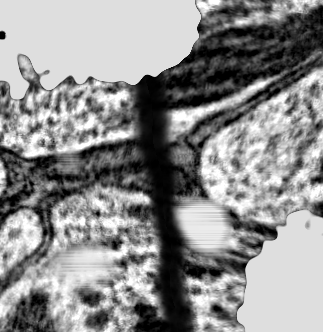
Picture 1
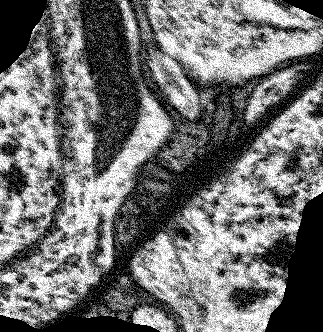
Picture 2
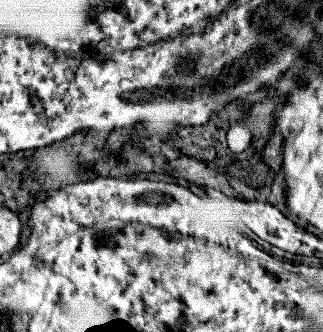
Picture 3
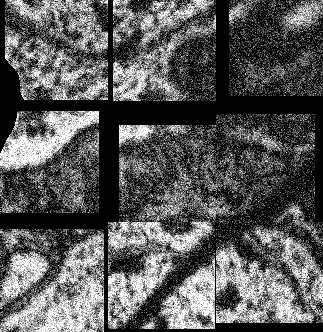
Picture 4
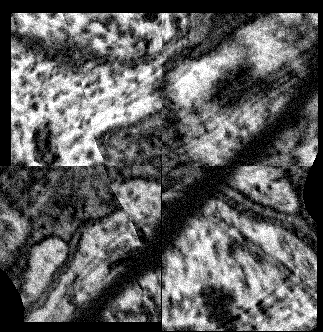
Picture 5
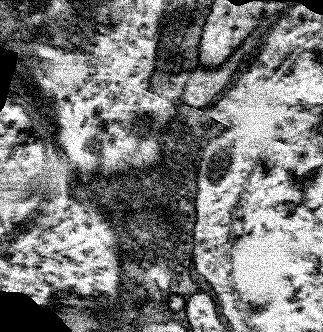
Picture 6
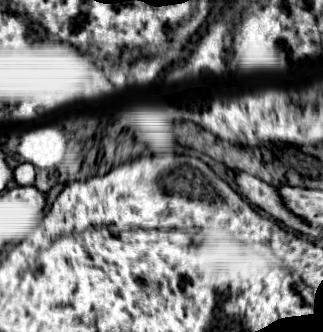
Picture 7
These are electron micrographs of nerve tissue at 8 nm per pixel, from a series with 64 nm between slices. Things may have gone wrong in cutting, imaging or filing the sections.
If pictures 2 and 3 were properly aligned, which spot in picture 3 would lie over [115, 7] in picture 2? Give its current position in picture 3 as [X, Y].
[283, 61]

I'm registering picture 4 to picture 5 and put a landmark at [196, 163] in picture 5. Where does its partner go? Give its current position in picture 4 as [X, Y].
[209, 180]

